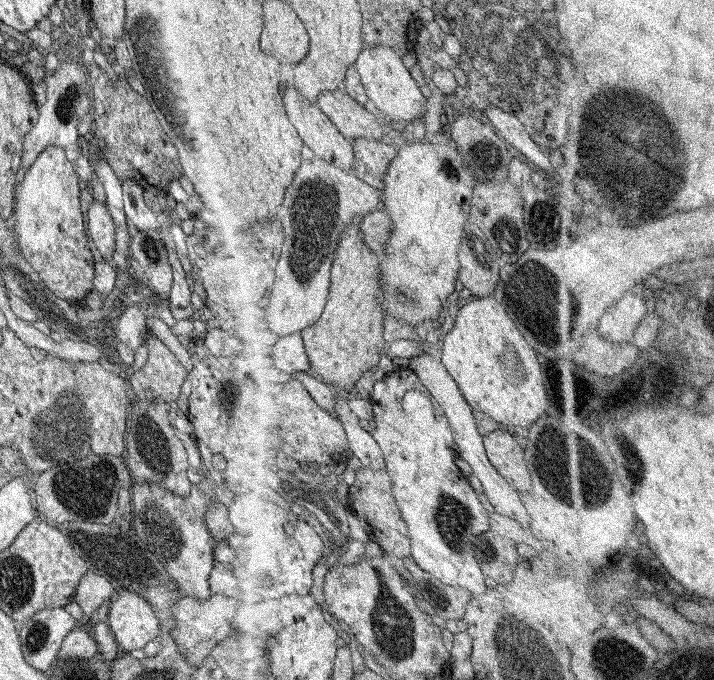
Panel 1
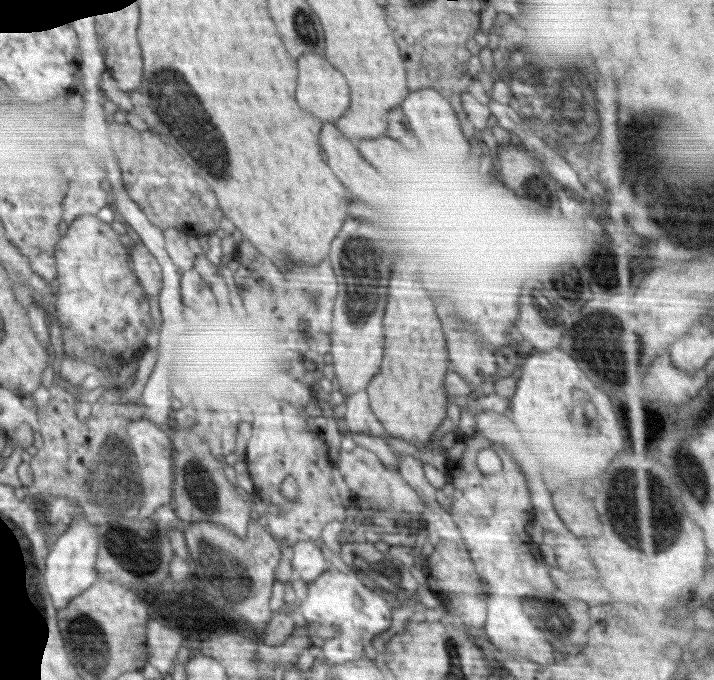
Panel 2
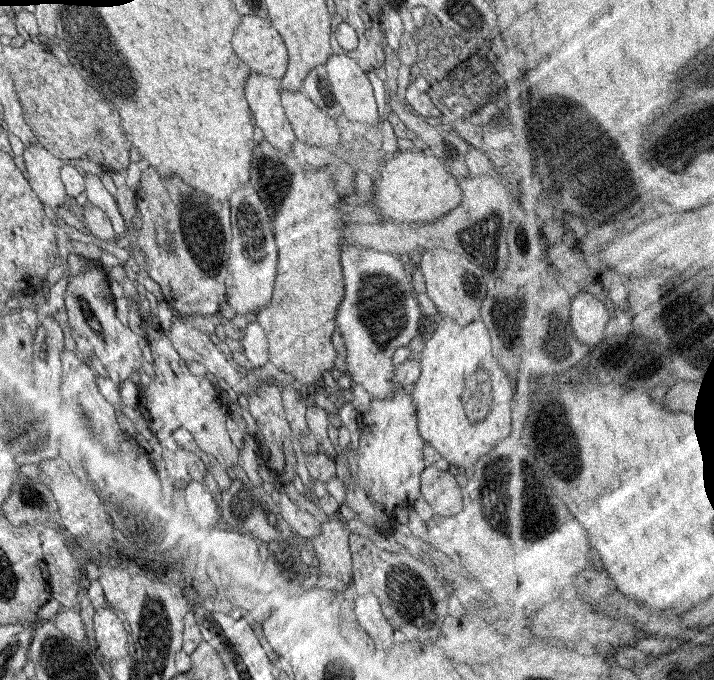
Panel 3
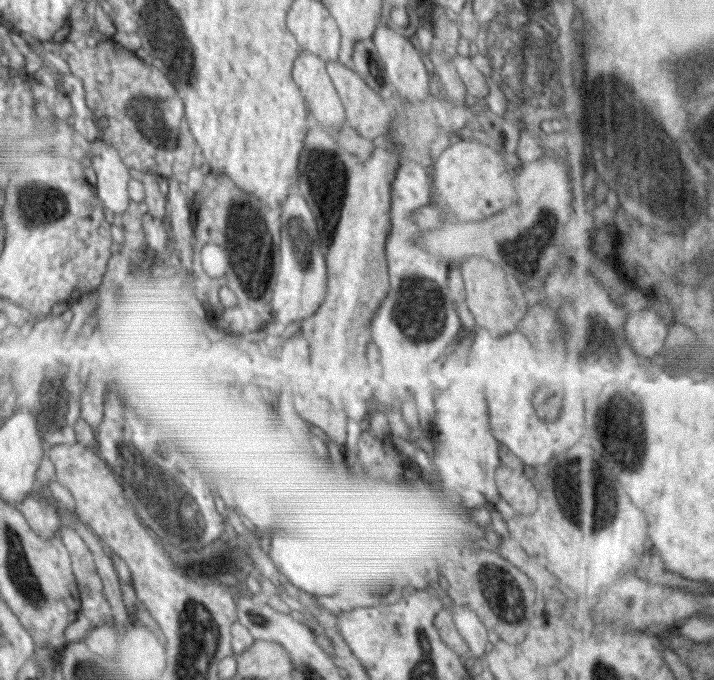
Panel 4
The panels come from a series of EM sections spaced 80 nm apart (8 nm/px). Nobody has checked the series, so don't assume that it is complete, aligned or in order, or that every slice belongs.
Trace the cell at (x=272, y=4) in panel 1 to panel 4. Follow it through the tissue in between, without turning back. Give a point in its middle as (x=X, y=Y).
(x=314, y=28)

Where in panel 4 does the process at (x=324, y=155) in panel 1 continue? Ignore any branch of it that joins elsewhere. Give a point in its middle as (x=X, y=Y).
(x=311, y=74)

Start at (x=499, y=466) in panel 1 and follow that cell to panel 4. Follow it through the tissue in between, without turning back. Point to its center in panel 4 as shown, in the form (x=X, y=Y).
(x=513, y=486)

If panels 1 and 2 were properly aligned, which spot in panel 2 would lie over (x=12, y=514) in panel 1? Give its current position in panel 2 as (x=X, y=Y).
(x=69, y=575)

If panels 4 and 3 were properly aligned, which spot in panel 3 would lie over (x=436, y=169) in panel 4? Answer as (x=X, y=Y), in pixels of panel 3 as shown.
(x=387, y=176)

